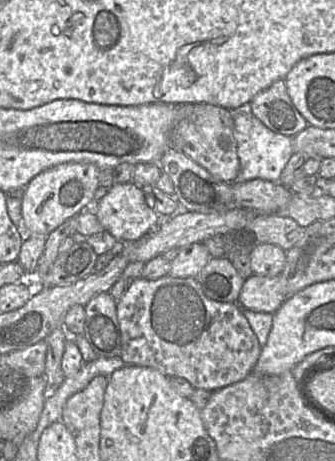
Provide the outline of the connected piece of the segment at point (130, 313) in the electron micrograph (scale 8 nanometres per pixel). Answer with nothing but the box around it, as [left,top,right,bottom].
[117,275,262,391]

